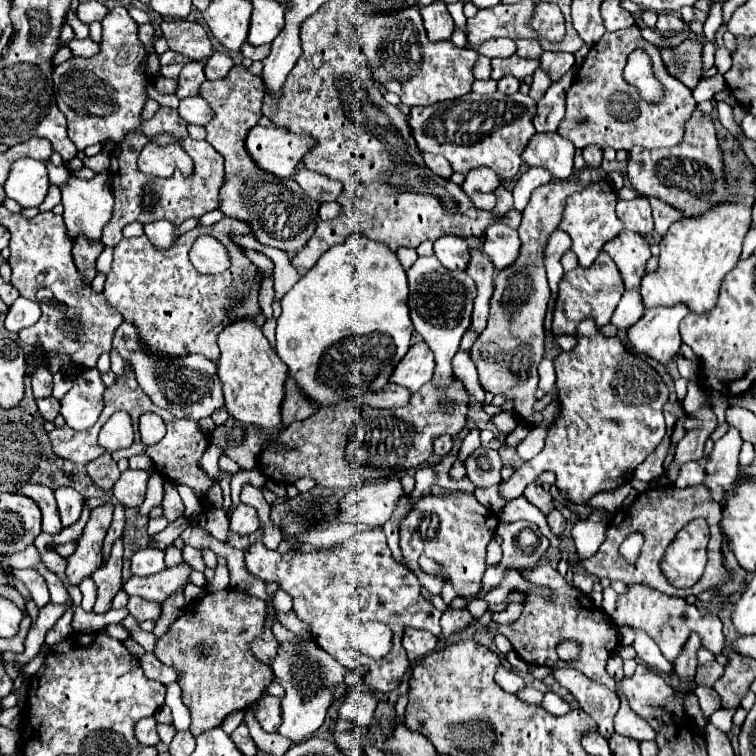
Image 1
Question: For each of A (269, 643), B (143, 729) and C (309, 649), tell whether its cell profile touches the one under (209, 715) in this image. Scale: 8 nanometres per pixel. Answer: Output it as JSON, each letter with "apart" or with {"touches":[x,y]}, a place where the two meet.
{"A":{"touches":[257,638]},"B":"apart","C":{"touches":[273,672]}}

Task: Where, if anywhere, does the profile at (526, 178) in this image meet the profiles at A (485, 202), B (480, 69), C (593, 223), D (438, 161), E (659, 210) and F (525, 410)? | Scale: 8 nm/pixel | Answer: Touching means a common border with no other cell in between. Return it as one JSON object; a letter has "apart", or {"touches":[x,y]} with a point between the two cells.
{"A":"apart","B":"apart","C":"apart","D":"apart","E":"apart","F":{"touches":[533,191]}}

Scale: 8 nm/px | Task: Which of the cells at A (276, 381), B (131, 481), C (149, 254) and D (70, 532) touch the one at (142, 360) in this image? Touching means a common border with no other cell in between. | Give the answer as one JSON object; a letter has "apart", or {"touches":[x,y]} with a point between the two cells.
{"A":{"touches":[220,383]},"B":"apart","C":{"touches":[163,353]},"D":"apart"}

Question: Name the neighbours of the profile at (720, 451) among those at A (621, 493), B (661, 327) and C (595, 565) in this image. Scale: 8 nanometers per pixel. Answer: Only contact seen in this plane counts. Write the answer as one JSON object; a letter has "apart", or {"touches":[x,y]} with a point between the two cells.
{"A":"apart","B":"apart","C":{"touches":[710,494]}}

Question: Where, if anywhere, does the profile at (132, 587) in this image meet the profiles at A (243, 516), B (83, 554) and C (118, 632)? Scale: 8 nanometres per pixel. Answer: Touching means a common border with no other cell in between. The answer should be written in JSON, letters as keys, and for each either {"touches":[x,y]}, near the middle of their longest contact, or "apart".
{"A":"apart","B":"apart","C":"apart"}

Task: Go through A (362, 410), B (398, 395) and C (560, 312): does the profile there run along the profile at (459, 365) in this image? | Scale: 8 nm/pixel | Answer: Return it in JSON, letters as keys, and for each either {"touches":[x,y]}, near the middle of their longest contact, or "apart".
{"A":{"touches":[463,385]},"B":"apart","C":"apart"}

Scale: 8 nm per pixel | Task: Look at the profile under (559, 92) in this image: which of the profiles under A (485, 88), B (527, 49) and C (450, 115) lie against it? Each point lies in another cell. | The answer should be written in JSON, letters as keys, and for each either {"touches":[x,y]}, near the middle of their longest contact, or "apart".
{"A":"apart","B":"apart","C":{"touches":[534,116]}}

